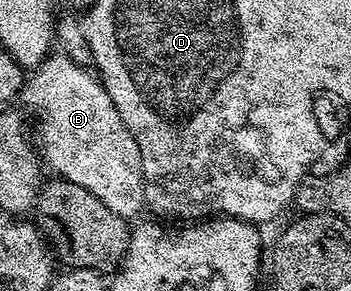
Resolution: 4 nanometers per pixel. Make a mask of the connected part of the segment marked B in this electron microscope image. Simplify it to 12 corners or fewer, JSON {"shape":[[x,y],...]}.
{"shape":[[50,54],[19,99],[54,176],[127,221],[139,145],[89,67]]}

